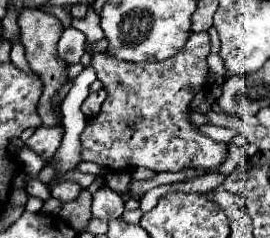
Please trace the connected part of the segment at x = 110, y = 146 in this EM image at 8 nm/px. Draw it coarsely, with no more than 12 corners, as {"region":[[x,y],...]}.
{"region":[[208,33],[158,63],[106,53],[108,97],[80,137],[110,171],[218,169],[228,145],[188,119]]}

